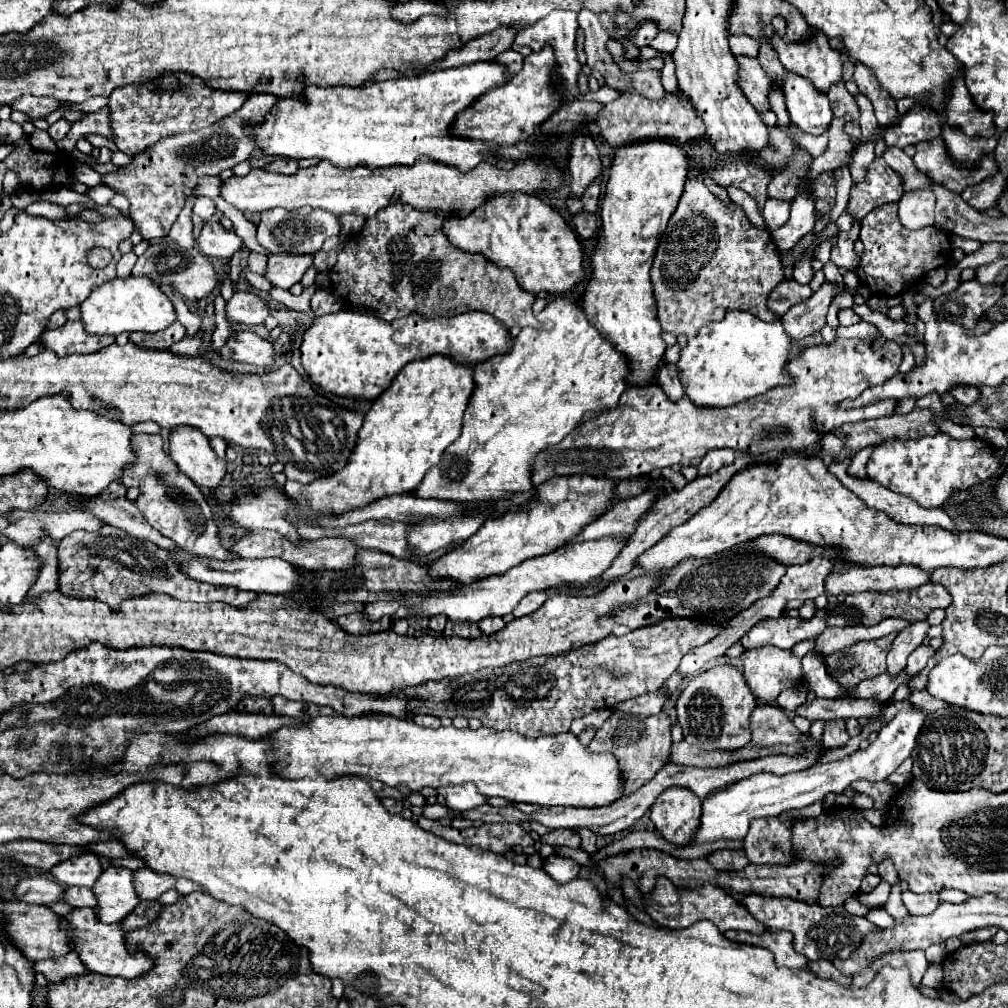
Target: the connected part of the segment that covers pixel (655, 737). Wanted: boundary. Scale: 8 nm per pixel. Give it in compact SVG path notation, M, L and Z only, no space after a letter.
M666 713L644 717L644 715L612 715L594 735L592 743L588 745L590 751L612 751L620 763L620 771L624 771L624 797L632 791L638 791L644 783L648 783L660 767L670 761L670 719Z

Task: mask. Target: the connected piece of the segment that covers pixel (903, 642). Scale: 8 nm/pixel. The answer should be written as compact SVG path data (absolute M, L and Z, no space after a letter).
M920 621L920 623L912 623L908 629L904 629L904 631L900 631L896 635L896 639L894 639L892 647L890 647L890 653L886 657L886 663L888 663L888 671L886 673L890 673L890 675L896 677L898 673L904 671L908 655L918 645L922 645L922 641L924 641L924 637L928 633L928 627L930 625L926 621Z

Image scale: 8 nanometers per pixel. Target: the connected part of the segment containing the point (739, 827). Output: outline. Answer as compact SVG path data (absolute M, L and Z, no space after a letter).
M912 705L910 709L900 709L892 721L888 721L880 731L876 741L872 741L862 753L852 753L846 755L840 761L834 763L820 763L814 765L806 771L798 773L788 773L788 775L772 775L772 773L760 773L752 775L748 779L742 779L738 783L732 783L730 787L710 793L708 797L702 799L702 817L700 817L700 827L694 833L692 845L702 845L702 843L712 843L720 839L744 839L748 833L748 825L752 819L760 817L774 817L780 815L782 811L788 809L800 809L806 805L812 805L820 801L826 793L836 793L836 805L846 807L850 801L843 795L844 789L856 781L856 779L866 779L866 781L884 781L892 771L898 769L898 765L910 757L918 731L922 723L926 721L926 711Z

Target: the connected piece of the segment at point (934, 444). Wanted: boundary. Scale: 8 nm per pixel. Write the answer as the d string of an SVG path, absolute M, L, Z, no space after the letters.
M938 431L936 435L926 435L924 439L880 443L872 451L866 471L872 481L878 481L886 489L914 499L922 507L942 507L952 493L966 491L968 487L992 477L998 465L1000 459L986 441L978 437L952 439L950 435Z

